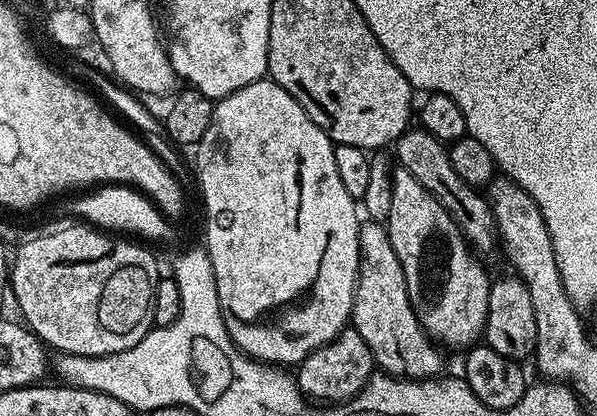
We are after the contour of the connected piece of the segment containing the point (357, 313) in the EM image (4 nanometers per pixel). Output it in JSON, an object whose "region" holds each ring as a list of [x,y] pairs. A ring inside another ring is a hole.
{"region":[[[366,256],[359,259],[356,283],[352,292],[350,322],[358,336],[366,340],[373,363],[383,373],[413,380],[431,378],[441,373],[440,358],[431,350],[433,347],[430,340],[412,311],[402,264],[396,261],[395,257],[388,256],[385,262],[380,258],[371,262]],[[383,266],[388,270],[383,270]]]}

